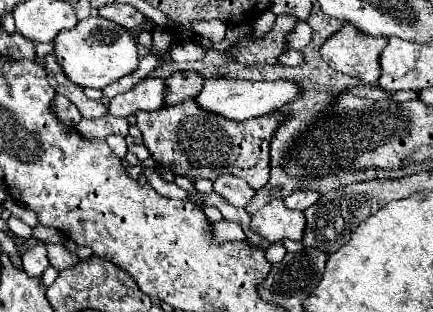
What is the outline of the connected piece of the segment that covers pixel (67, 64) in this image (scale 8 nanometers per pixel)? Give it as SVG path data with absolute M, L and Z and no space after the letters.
M89 17L77 23L69 31L61 31L55 37L55 57L59 59L65 75L79 87L103 89L105 85L123 79L139 67L137 39L131 31L119 23L107 21L103 17Z

